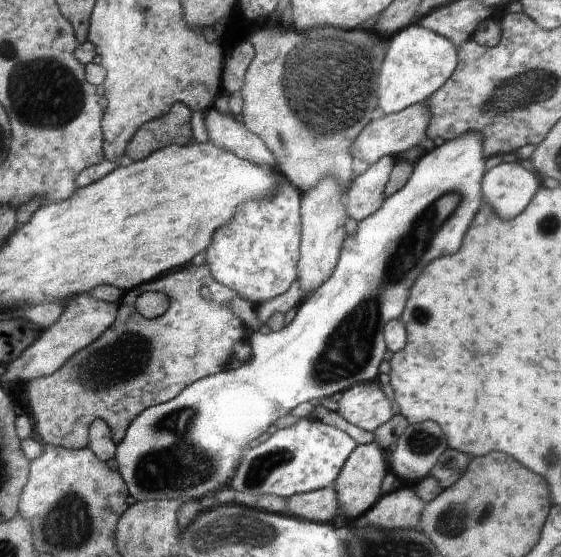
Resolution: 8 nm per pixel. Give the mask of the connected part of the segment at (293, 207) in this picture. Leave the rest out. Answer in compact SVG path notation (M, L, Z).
M278 177L282 182L280 192L270 199L247 201L238 206L234 219L217 230L206 250L204 264L216 281L249 300L255 308L289 290L297 278L297 262L300 262L299 236L303 222L299 218L299 192L292 182Z

